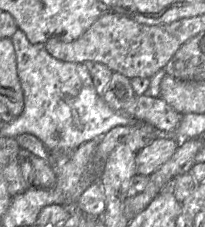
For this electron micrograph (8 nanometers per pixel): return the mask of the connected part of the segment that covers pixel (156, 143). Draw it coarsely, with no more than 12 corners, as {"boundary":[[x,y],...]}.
{"boundary":[[173,136],[156,138],[136,154],[137,174],[150,176],[174,155]]}

